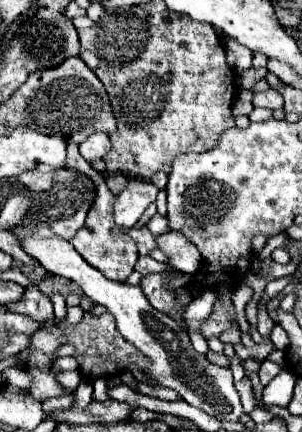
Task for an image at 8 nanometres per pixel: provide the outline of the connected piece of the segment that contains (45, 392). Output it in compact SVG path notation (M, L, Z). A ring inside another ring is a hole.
M51 363L47 369L39 369L39 367L35 367L35 365L27 365L27 373L31 375L29 393L31 393L37 401L45 401L45 399L49 399L49 397L65 395L65 389L63 389L55 379L51 379L51 367L53 367L53 363Z

